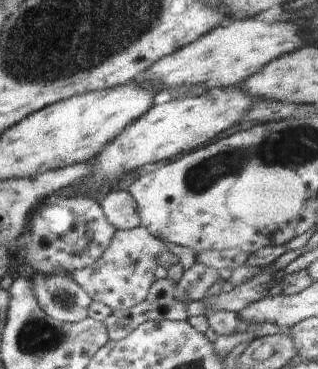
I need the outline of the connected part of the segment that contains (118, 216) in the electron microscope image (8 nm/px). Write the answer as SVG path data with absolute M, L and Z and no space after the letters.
M127 190L106 191L100 203L106 219L116 230L129 230L141 225L137 203Z

